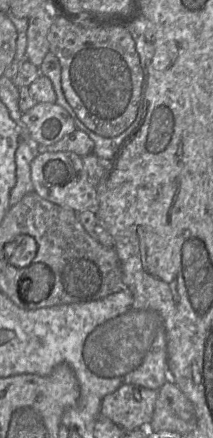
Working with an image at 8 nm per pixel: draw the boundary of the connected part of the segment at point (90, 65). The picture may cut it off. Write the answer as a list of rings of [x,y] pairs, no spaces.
[[[56,16],[53,20],[53,23],[48,31],[48,42],[49,42],[49,51],[52,52],[59,60],[61,65],[61,85],[64,96],[75,111],[77,117],[81,120],[81,122],[94,133],[105,137],[105,138],[112,138],[120,135],[124,131],[126,131],[135,121],[140,96],[141,96],[141,89],[143,83],[143,70],[140,65],[139,54],[136,51],[135,41],[131,36],[130,32],[127,28],[122,27],[111,27],[111,28],[98,28],[98,27],[86,27],[81,26],[75,23],[72,23],[61,16]]]

